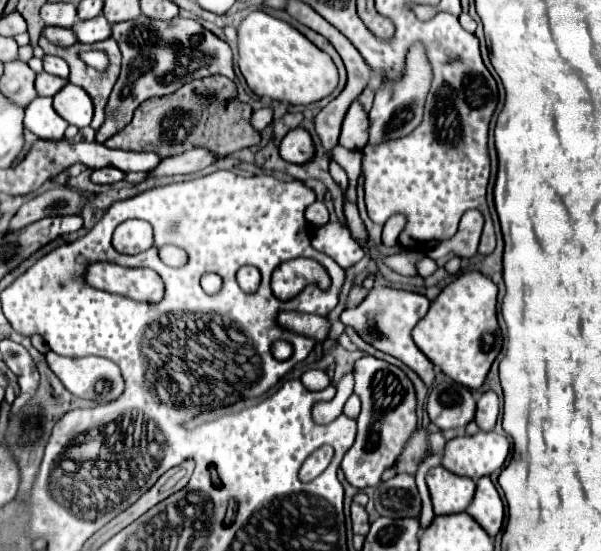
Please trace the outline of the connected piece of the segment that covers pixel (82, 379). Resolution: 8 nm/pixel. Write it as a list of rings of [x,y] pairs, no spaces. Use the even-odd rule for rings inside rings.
[[[49,352],[47,364],[61,378],[63,386],[77,398],[107,402],[119,398],[123,392],[119,366],[115,366],[115,362],[107,358],[65,358]]]

